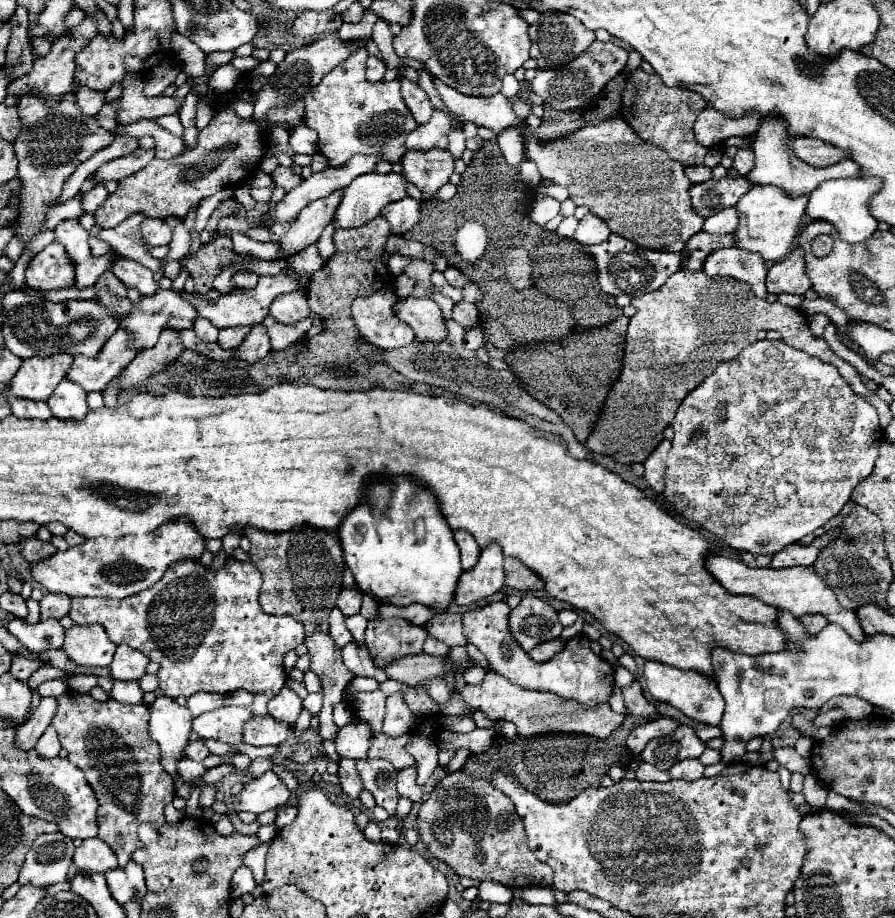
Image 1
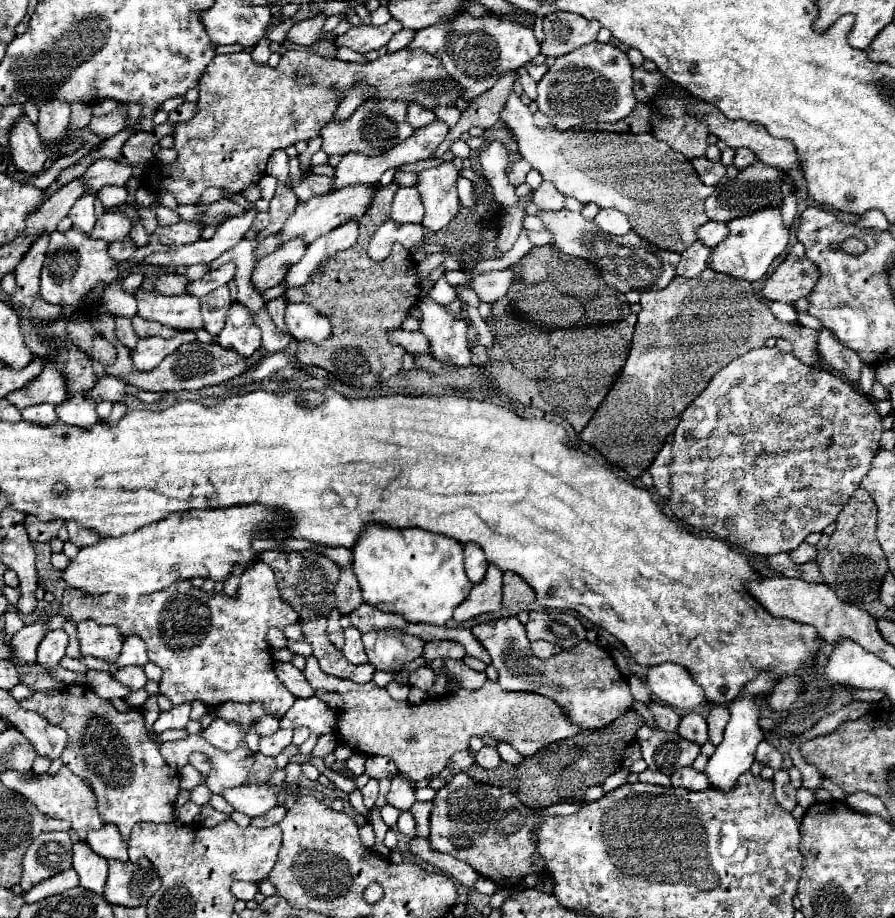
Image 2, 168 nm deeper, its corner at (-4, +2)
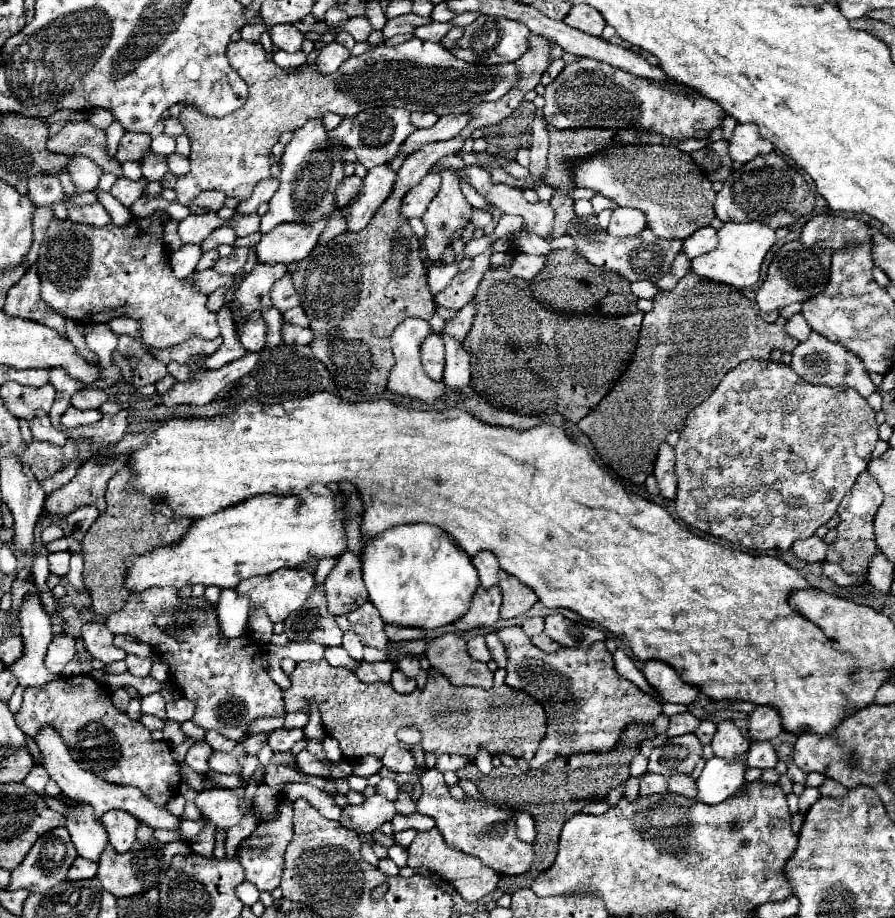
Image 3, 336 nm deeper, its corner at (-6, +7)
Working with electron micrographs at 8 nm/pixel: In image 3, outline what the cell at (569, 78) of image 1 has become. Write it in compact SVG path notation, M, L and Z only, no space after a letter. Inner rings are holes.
M589 57L569 63L563 73L545 87L543 97L547 101L543 107L545 121L555 129L637 127L667 139L705 139L713 129L721 127L725 117L717 101L711 101L697 91L669 91L661 83L649 83L649 79L641 79Z

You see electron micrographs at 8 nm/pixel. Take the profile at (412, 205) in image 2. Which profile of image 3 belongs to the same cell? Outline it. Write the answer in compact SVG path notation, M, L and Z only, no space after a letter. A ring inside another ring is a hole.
M427 173L419 185L415 185L403 199L401 203L401 213L411 219L411 217L421 217L427 211L427 205L433 201L441 187L441 175L439 173Z

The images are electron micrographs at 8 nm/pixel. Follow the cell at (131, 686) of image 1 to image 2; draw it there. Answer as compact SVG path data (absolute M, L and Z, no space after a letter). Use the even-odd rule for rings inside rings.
M127 666L127 668L119 670L119 672L115 672L113 678L119 680L123 686L131 688L131 692L141 690L147 684L147 676L145 676L143 668L139 668L139 666Z

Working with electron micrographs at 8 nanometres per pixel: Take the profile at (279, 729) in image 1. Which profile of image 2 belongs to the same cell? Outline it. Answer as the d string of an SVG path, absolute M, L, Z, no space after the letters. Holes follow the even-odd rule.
M277 730L271 736L261 736L259 738L259 752L265 756L277 756L285 746L291 744L293 730Z

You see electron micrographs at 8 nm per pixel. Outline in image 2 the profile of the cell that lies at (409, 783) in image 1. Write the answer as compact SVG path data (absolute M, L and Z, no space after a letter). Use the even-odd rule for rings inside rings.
M401 776L391 780L391 790L387 794L387 804L395 806L397 810L409 810L415 802L415 788Z

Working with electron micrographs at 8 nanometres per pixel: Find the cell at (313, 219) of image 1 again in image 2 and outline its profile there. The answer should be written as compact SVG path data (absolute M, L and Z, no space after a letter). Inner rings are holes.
M287 240L287 244L281 244L271 254L261 258L253 272L255 290L261 292L277 286L283 280L287 268L303 258L305 248L307 244L303 244L303 240Z

